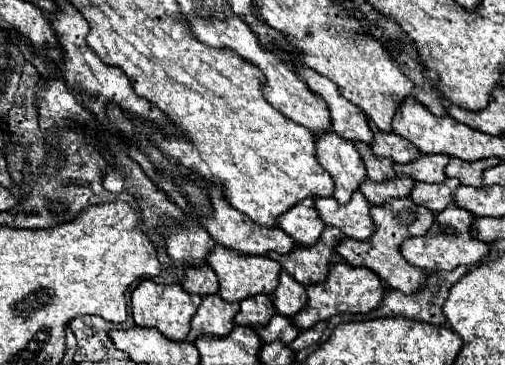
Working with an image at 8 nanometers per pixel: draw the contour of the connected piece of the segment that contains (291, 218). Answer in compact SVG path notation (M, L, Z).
M311 197L299 201L299 205L291 207L291 211L283 213L279 219L277 219L277 225L279 229L283 229L289 237L293 237L299 245L305 243L315 243L325 227L325 223L321 221L317 209L315 209L315 203Z

